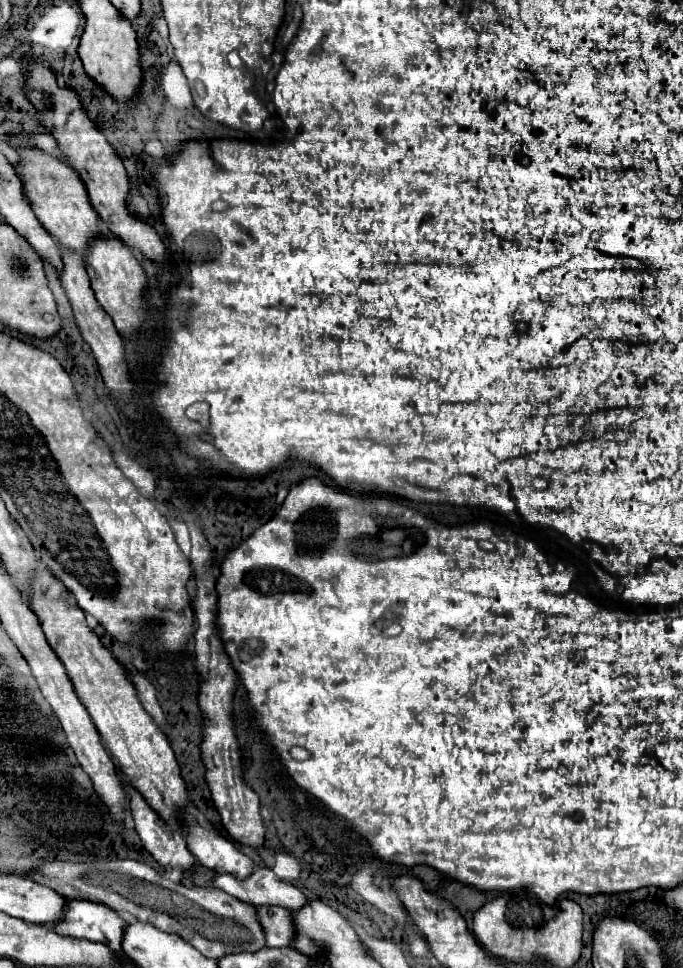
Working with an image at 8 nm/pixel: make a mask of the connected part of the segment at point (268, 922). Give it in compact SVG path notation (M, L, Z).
M272 906L272 908L256 908L260 912L260 922L264 924L264 934L266 934L266 944L268 946L290 946L290 940L294 936L294 924L292 916L286 908Z

